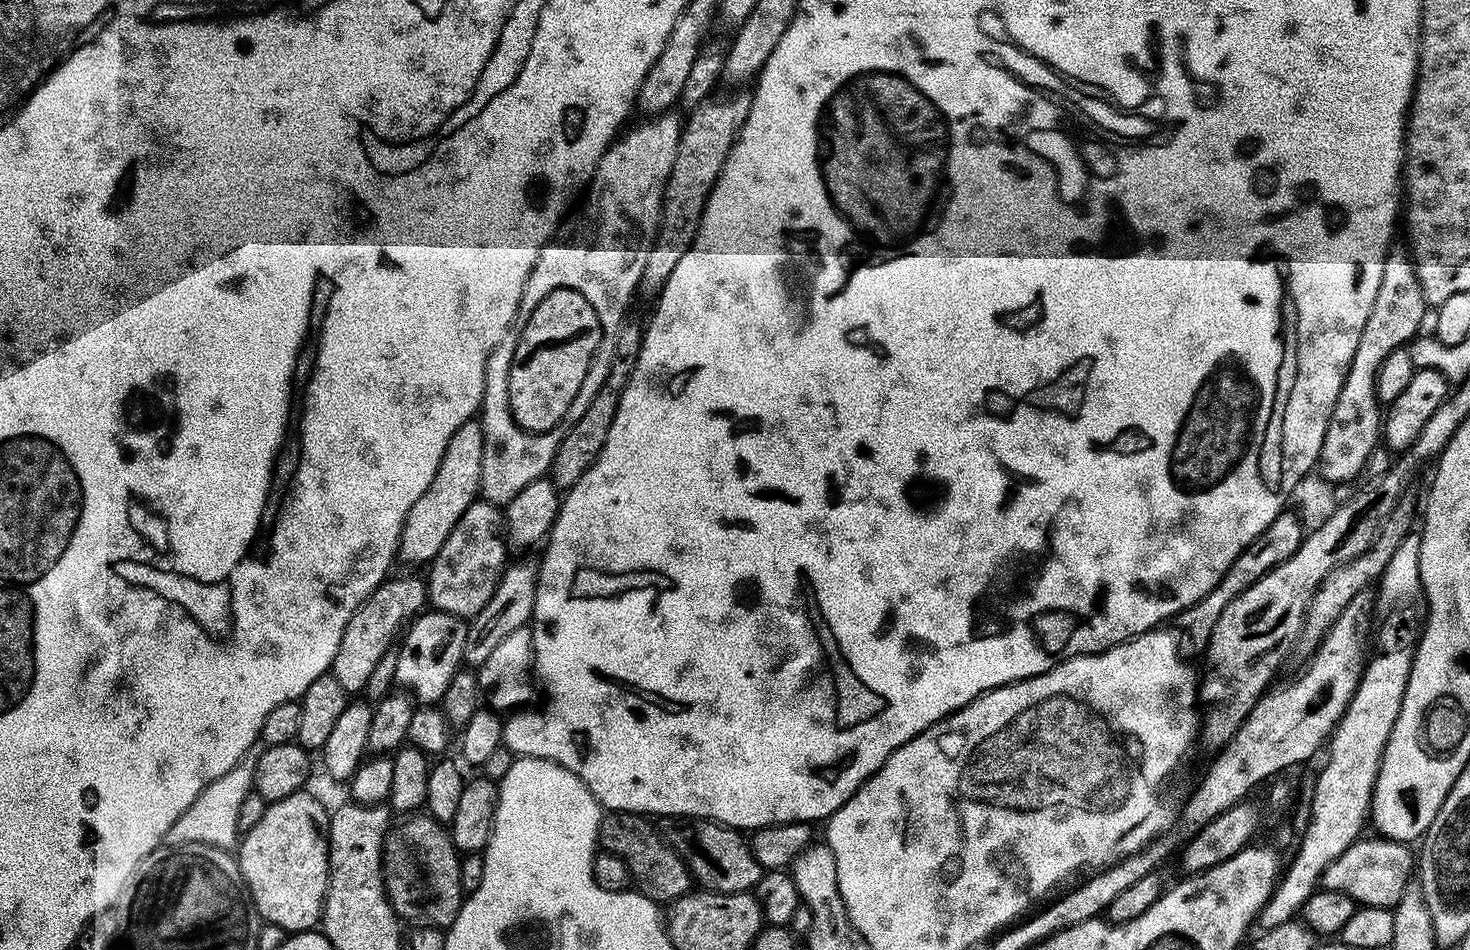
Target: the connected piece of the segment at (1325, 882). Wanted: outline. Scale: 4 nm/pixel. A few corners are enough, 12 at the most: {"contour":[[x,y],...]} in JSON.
{"contour":[[1379,834],[1355,840],[1322,887],[1365,908],[1391,908],[1418,860]]}

